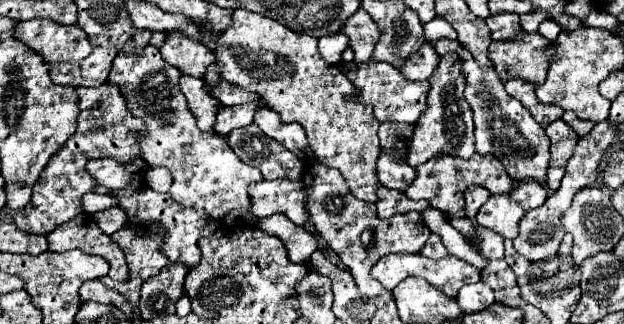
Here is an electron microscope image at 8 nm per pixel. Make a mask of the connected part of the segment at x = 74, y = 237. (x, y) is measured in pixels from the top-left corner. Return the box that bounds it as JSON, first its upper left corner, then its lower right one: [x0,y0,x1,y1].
[47,215,127,281]

